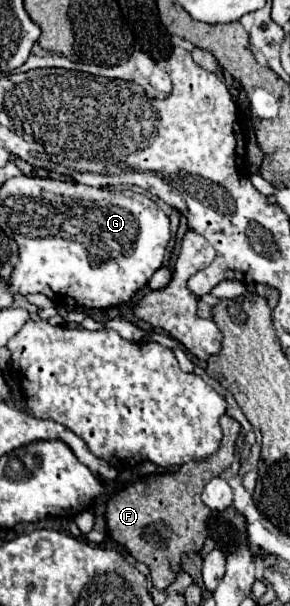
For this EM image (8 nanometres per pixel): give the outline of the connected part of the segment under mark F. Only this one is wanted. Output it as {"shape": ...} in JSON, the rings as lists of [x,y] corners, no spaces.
{"shape":[[[221,417],[225,437],[215,455],[207,459],[185,463],[177,473],[155,473],[143,481],[127,485],[115,493],[107,505],[107,527],[111,537],[127,547],[127,551],[151,571],[151,581],[157,589],[167,589],[181,571],[181,555],[187,551],[201,551],[207,531],[205,523],[211,509],[201,501],[203,485],[221,475],[233,461],[235,439],[239,435],[239,423],[231,417]]]}

